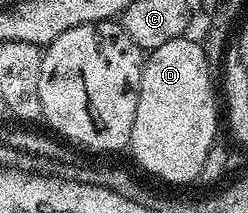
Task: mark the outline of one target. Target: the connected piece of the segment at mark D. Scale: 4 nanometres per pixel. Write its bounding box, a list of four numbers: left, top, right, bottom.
[128,36,220,182]

